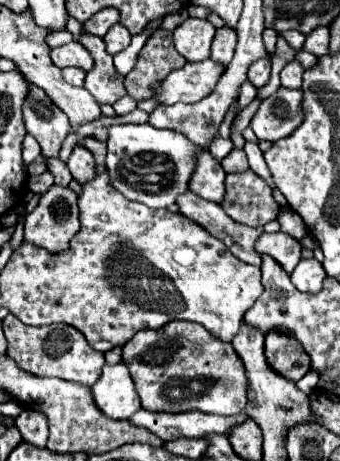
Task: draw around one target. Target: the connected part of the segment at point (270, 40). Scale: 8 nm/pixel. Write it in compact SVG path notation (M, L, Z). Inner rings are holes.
M266 28L263 31L262 37L265 48L269 52L269 56L272 58L276 48L278 33L271 28Z

